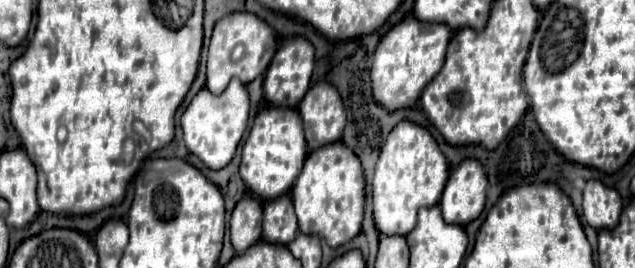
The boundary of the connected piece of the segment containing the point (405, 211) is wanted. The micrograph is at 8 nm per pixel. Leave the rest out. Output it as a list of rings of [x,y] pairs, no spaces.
[[[407,120],[399,122],[391,130],[391,136],[387,136],[387,144],[383,144],[383,152],[379,152],[375,166],[373,216],[377,230],[381,234],[409,234],[415,228],[417,210],[421,206],[435,206],[439,202],[447,176],[447,158],[439,150],[439,144],[429,130]]]

